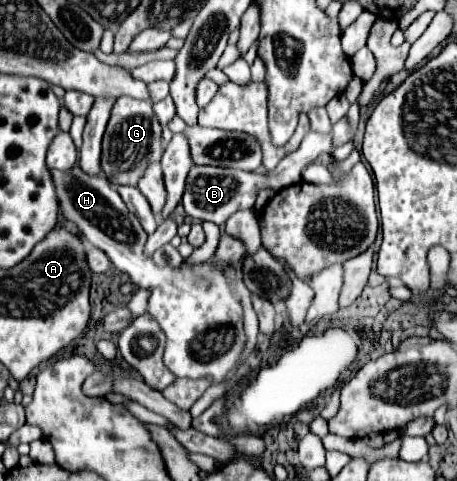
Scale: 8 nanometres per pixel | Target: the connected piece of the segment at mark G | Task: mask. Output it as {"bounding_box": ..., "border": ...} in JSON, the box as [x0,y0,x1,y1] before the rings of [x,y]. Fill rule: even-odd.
{"bounding_box":[101,98,161,186],"border":[[[119,98],[111,110],[111,118],[103,138],[101,170],[111,184],[135,186],[149,162],[161,160],[161,124],[157,122],[151,104],[135,98]]]}

